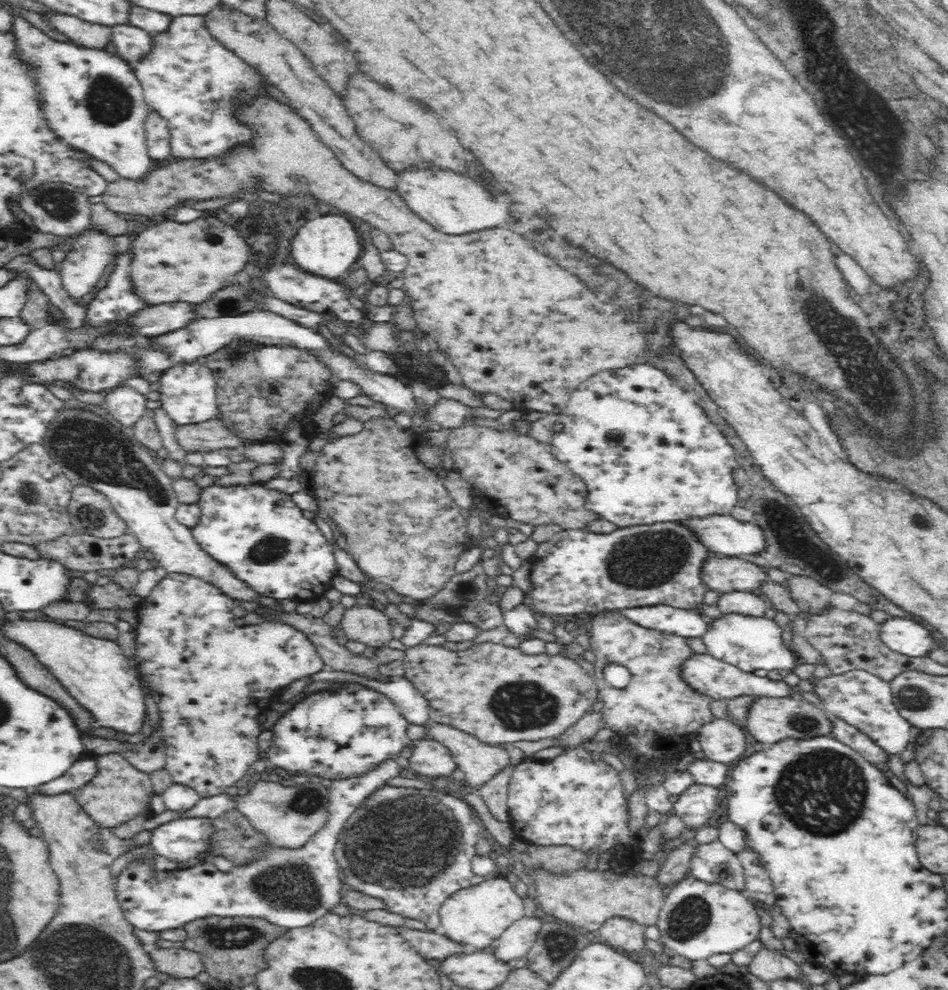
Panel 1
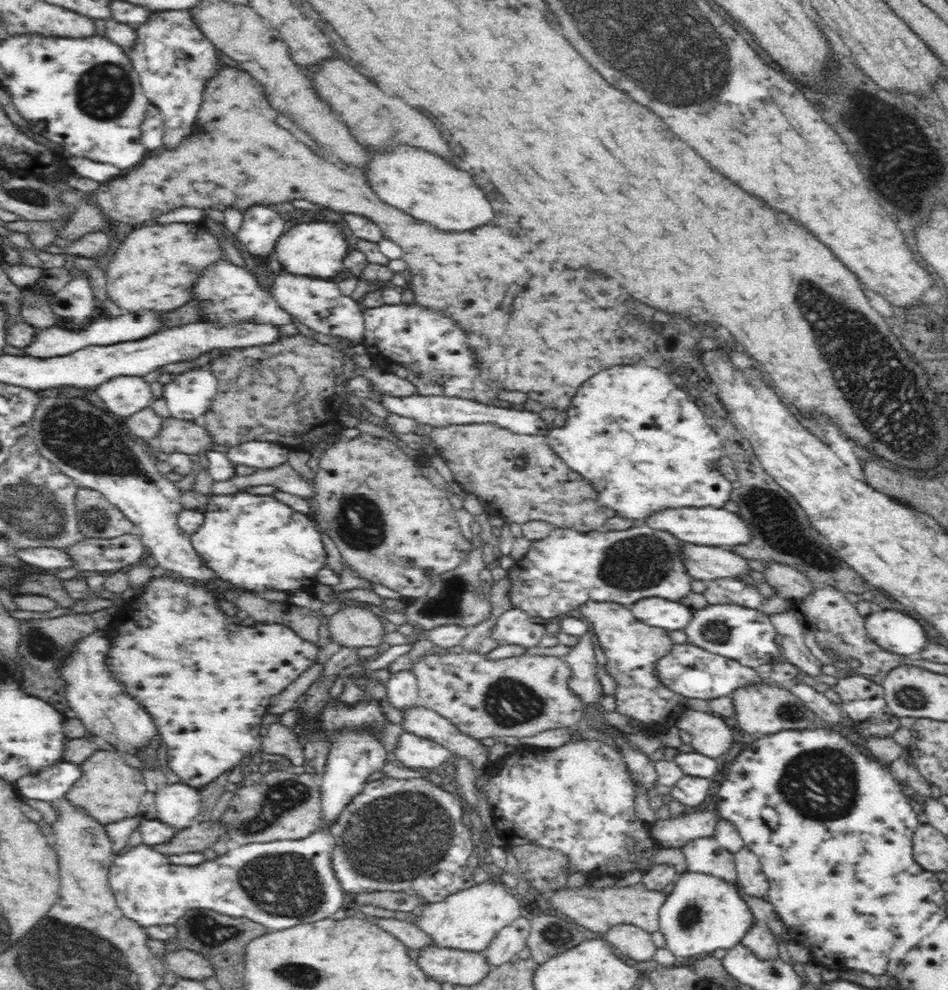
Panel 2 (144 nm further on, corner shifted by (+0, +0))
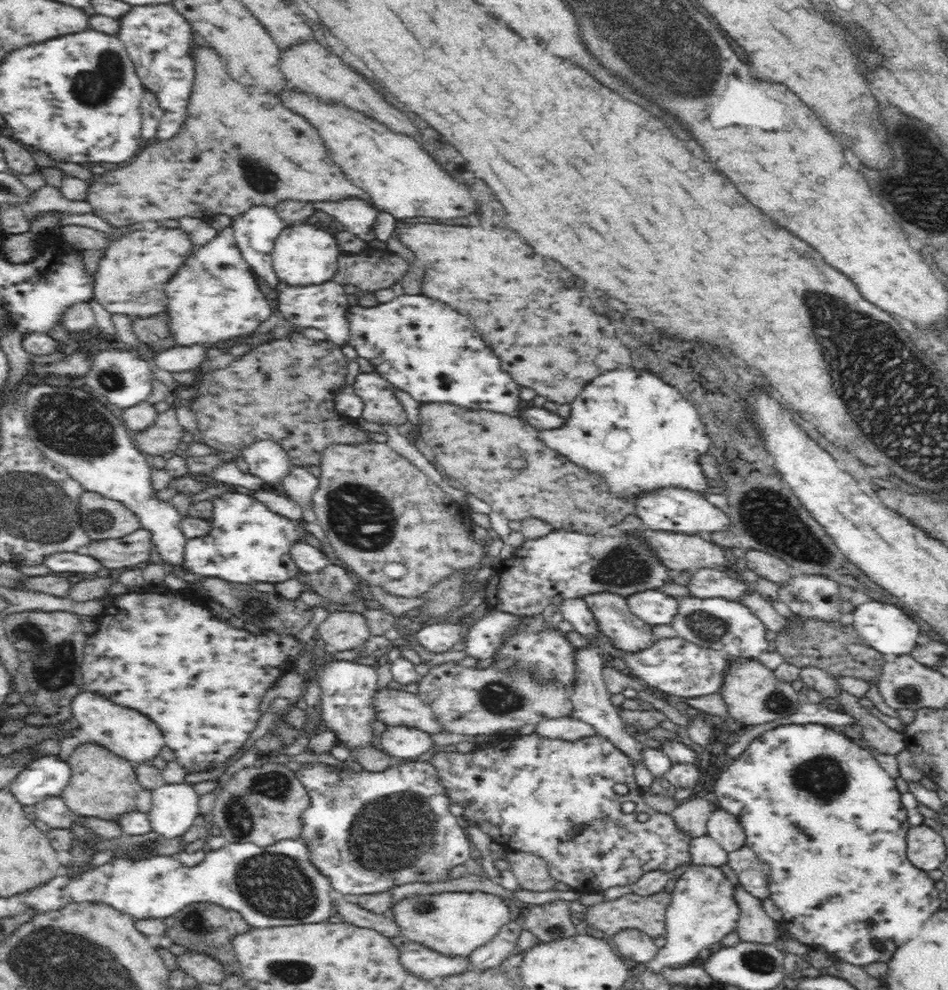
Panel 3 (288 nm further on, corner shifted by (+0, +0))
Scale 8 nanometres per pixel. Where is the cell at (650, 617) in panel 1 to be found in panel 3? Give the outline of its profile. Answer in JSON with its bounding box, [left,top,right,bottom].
[628,590,678,626]

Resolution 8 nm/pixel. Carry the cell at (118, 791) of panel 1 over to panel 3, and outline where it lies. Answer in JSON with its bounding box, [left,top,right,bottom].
[60,742,144,822]

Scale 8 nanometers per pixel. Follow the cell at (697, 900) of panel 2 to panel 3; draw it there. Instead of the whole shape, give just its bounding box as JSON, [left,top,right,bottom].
[644,866,742,972]

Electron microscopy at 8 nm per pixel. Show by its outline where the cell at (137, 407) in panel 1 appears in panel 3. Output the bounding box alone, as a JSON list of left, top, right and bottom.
[84,348,154,410]

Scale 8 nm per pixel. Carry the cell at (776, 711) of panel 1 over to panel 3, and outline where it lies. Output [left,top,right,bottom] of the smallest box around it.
[720,658,804,730]

